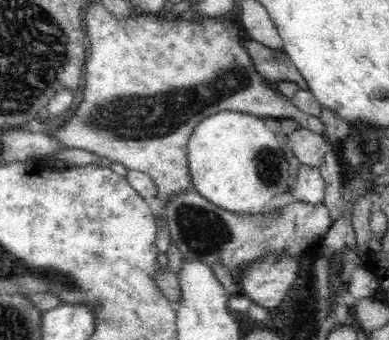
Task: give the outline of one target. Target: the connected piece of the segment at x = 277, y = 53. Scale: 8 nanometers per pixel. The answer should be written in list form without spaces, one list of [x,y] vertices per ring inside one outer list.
[[[249,38],[247,41],[247,51],[249,57],[252,57],[253,64],[259,70],[260,75],[267,82],[275,85],[280,81],[291,81],[297,84],[299,88],[308,89],[307,83],[298,74],[293,61],[289,60],[289,56],[285,54],[283,49],[269,48],[267,45]]]

